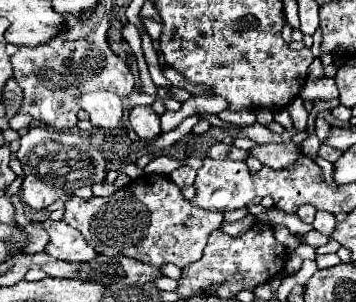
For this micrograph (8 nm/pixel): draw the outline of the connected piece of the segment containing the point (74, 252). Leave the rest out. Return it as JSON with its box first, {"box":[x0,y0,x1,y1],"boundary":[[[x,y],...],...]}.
{"box":[43,221,97,261],"boundary":[[[43,221],[43,227],[51,237],[45,249],[49,255],[61,261],[91,261],[97,257],[95,249],[85,241],[85,237],[81,237],[81,233],[65,221]]]}

